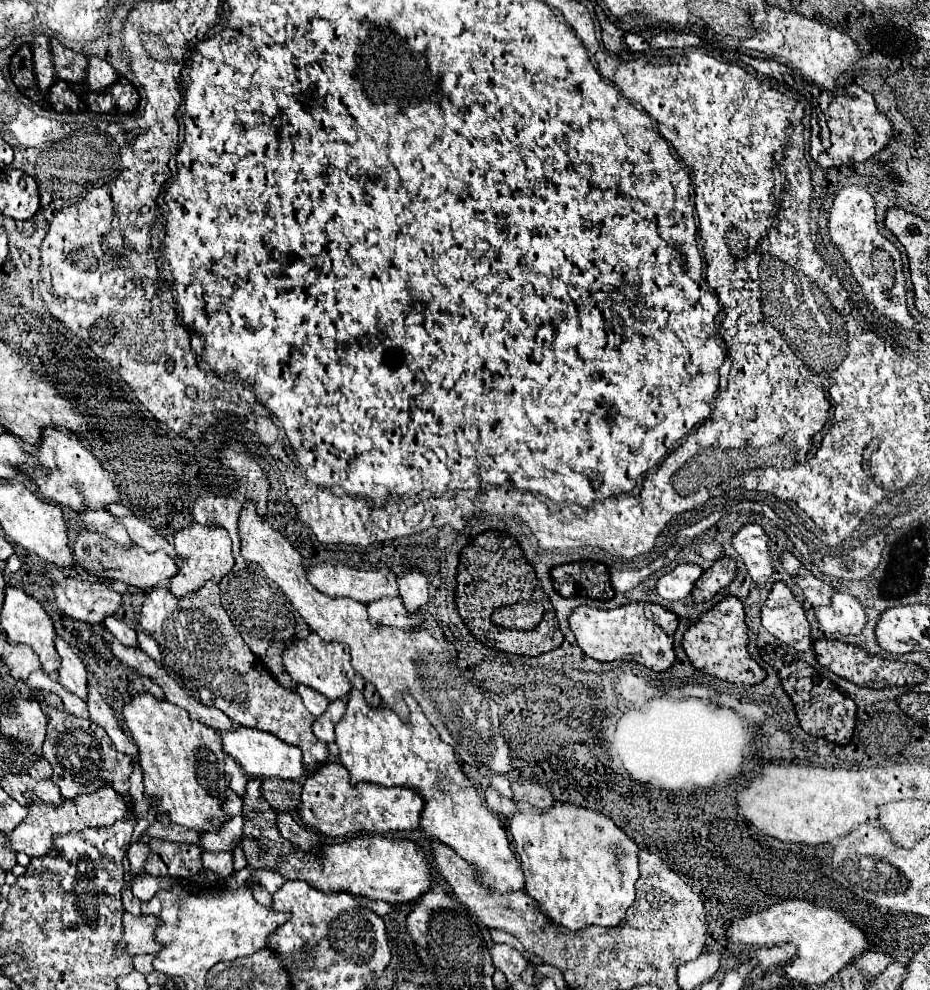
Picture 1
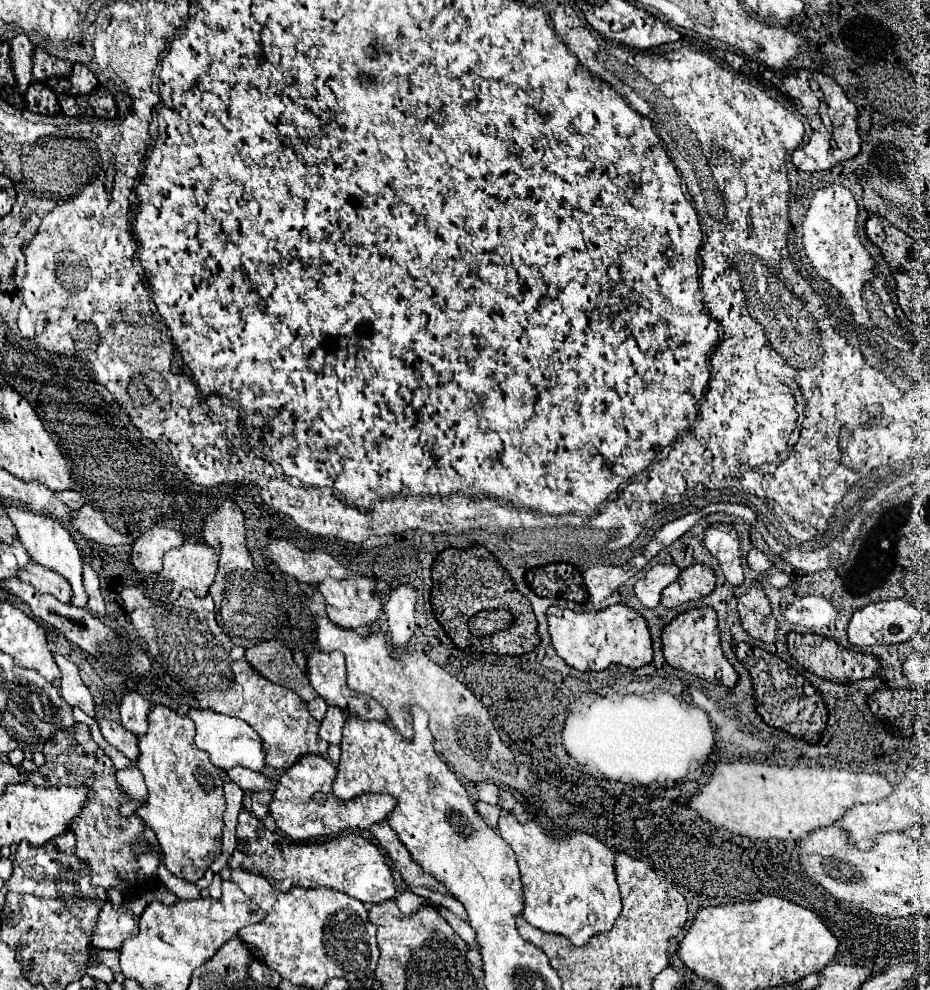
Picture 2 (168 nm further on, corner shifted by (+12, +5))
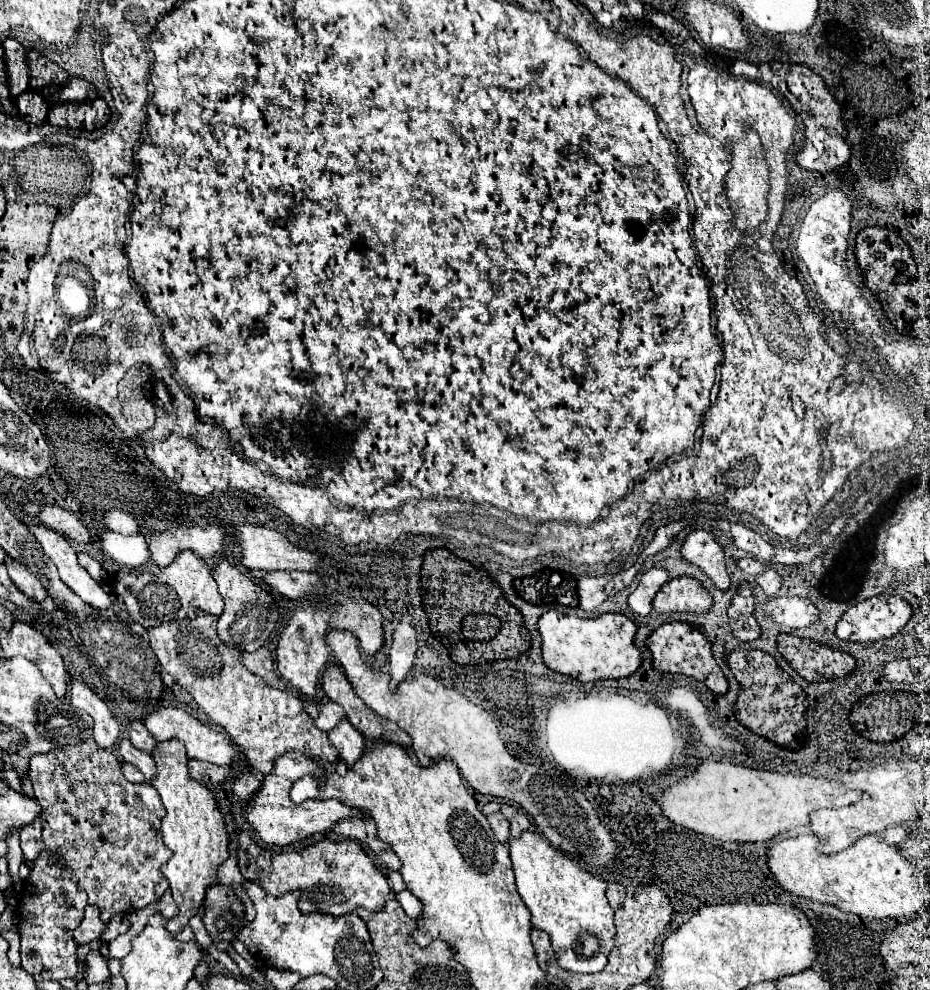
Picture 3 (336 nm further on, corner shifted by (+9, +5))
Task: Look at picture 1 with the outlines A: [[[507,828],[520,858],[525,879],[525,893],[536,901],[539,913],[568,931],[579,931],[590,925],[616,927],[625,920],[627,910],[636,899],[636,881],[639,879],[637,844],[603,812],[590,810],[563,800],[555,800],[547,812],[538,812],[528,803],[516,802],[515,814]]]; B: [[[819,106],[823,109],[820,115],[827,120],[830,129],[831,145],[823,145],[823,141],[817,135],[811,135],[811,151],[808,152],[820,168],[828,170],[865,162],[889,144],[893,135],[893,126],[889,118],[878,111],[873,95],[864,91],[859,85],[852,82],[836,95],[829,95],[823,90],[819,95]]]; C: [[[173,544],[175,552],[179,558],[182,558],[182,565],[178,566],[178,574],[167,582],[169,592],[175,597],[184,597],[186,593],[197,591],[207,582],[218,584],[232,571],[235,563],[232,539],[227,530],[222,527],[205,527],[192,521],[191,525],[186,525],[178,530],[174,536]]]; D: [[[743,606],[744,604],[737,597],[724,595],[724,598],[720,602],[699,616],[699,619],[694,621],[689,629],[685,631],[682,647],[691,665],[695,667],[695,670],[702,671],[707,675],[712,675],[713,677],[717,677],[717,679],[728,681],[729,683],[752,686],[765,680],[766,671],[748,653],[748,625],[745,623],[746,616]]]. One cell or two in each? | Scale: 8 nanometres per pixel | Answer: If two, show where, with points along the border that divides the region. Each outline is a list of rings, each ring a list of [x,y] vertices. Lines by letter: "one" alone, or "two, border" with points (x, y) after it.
A: one
B: one
C: one
D: one

